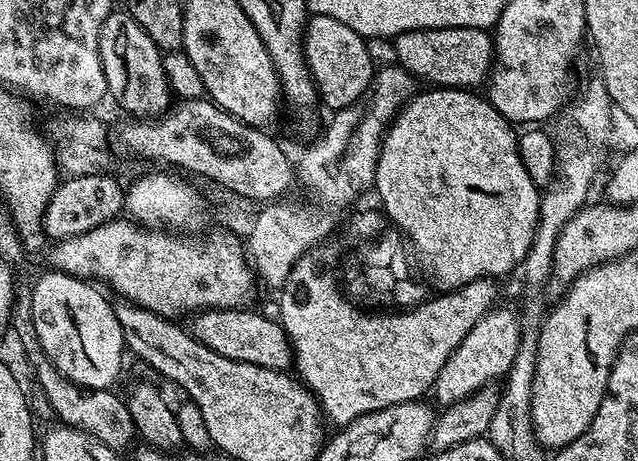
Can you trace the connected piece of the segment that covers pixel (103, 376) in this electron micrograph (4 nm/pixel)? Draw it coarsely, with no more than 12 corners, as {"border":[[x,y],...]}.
{"border":[[53,269],[31,283],[58,372],[116,385],[126,347],[112,302]]}

